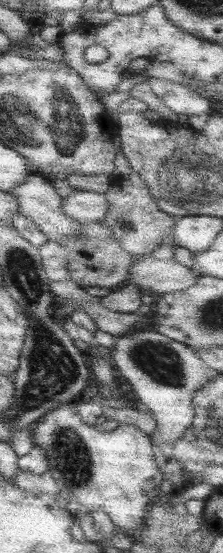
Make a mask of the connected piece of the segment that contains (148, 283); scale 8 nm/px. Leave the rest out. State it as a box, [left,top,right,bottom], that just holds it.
[127,255,199,297]

